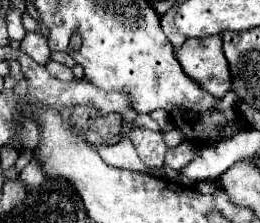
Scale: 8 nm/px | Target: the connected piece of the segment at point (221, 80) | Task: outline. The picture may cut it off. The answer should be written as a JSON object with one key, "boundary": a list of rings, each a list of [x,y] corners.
{"boundary":[[[221,36],[185,40],[185,44],[177,50],[177,60],[187,76],[199,82],[199,86],[209,94],[223,98],[231,90],[229,64],[221,48]]]}

